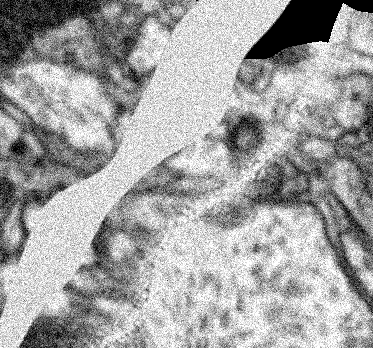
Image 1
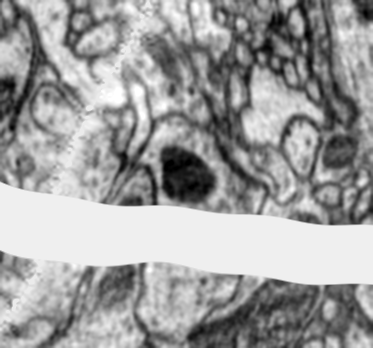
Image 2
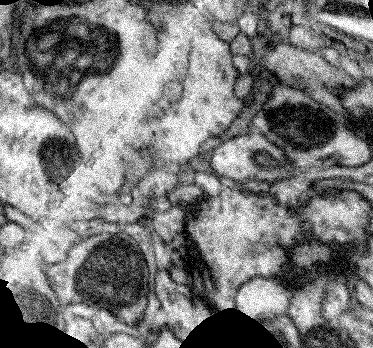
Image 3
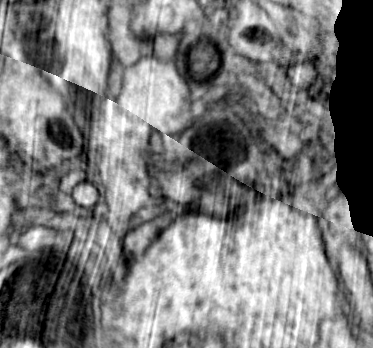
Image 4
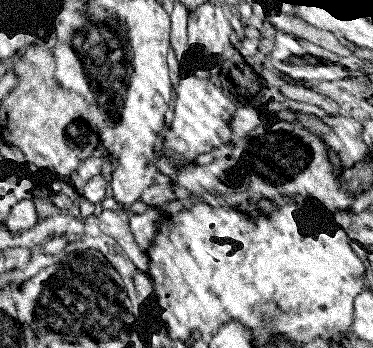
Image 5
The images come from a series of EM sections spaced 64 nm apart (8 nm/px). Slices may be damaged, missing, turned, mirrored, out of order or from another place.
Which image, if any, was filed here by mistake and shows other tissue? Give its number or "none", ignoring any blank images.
2

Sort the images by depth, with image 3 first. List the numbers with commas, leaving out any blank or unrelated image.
3, 5, 4, 1

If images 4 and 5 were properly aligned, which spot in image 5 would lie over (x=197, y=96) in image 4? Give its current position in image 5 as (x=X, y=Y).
(x=244, y=114)

